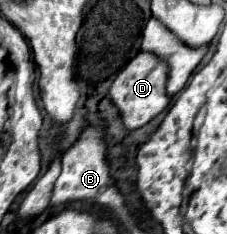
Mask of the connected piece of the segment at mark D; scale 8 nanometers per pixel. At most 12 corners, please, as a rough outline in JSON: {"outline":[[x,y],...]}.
{"outline":[[139,53],[117,75],[111,99],[127,129],[169,107],[167,65]]}

